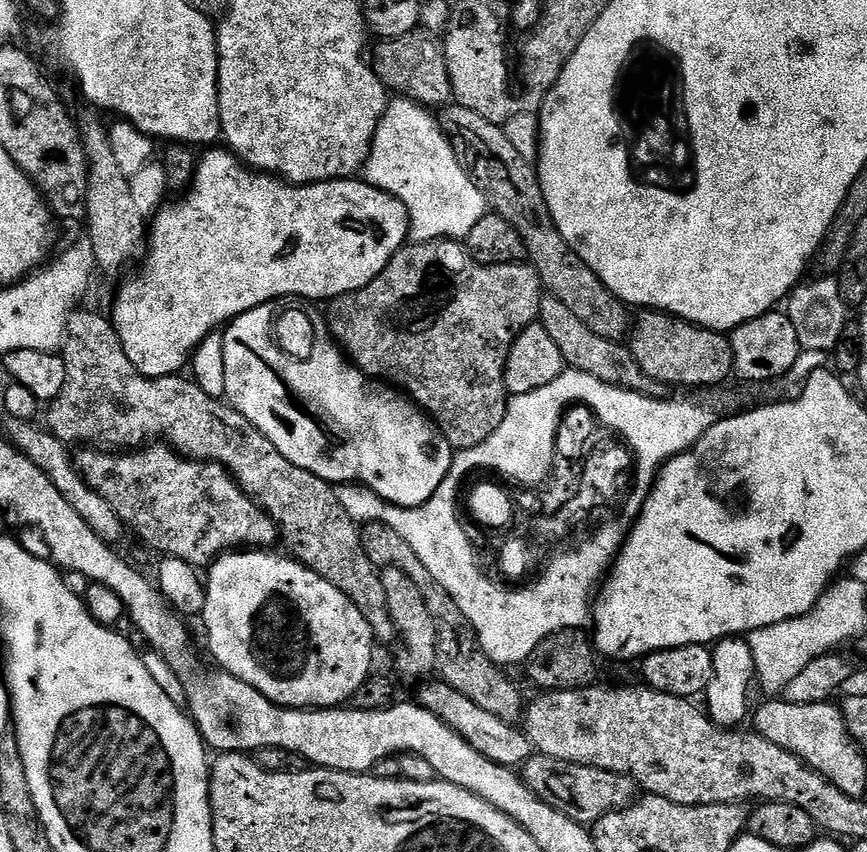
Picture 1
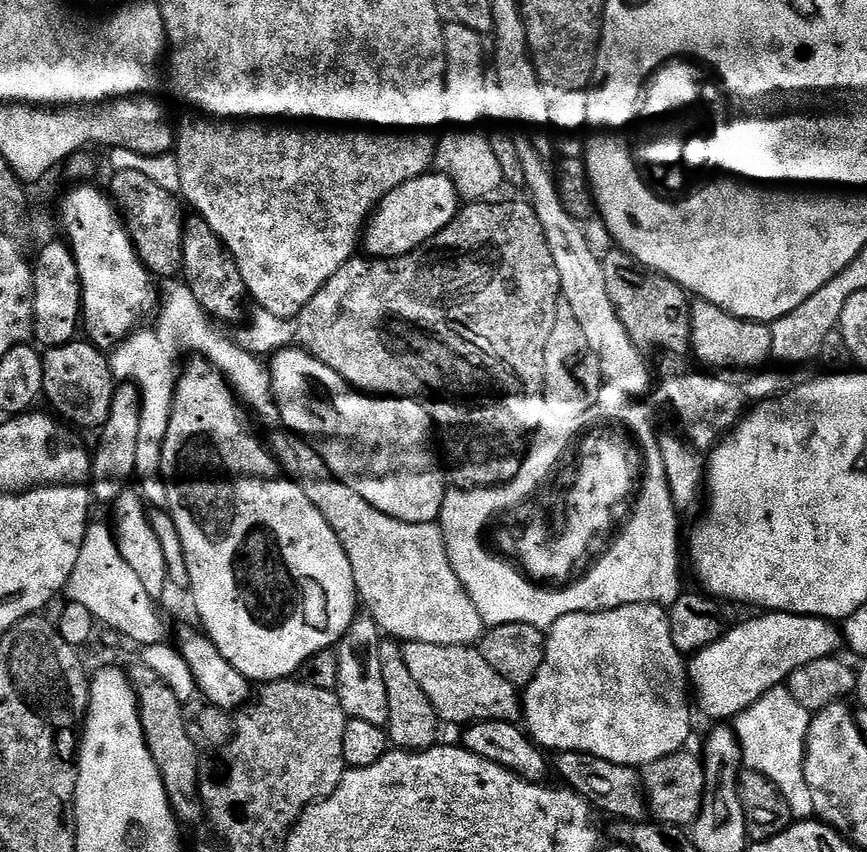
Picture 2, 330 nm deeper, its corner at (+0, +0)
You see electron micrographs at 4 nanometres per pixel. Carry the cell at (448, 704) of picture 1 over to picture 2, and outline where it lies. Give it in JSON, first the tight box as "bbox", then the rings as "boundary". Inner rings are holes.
{"bbox":[554,752,646,822],"boundary":[[[557,752],[554,756],[554,772],[564,779],[561,781],[567,787],[588,801],[597,813],[616,816],[612,818],[620,822],[640,822],[645,819],[646,801],[637,769],[606,762],[606,758],[585,752]]]}

